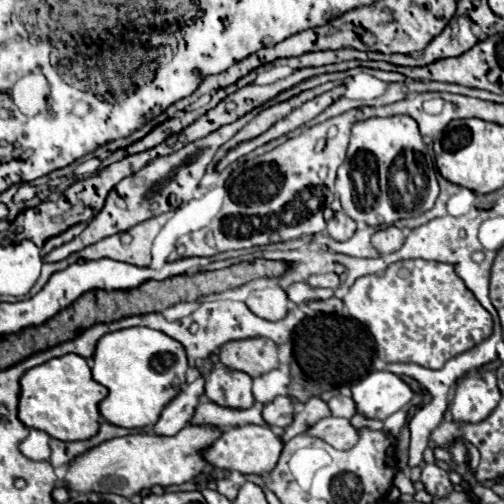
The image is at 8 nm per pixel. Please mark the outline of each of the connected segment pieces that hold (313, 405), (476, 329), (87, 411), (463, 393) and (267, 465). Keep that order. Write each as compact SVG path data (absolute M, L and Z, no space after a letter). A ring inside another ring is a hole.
M310 398L304 406L302 406L302 410L298 410L296 414L294 414L294 420L292 420L292 424L290 426L286 426L286 430L284 430L284 436L280 436L284 442L286 440L290 440L290 438L294 438L296 434L302 434L306 428L310 428L312 424L316 424L318 420L322 420L322 418L326 418L330 414L330 408L328 408L328 404L324 402L324 400L320 400L320 398Z
M400 260L390 264L382 274L358 278L344 296L350 316L362 322L376 340L377 357L384 362L414 362L424 368L440 370L450 358L474 348L492 334L492 316L456 276L454 268L444 262Z
M64 354L52 358L32 370L20 380L20 406L18 418L28 426L50 434L56 440L72 442L86 440L98 432L100 410L98 404L106 398L108 390L92 380L90 366L78 354Z
M492 372L464 374L456 382L450 414L456 422L482 422L500 402L500 390Z
M246 424L246 426L234 426L228 430L222 430L220 436L202 450L202 454L204 454L204 460L216 468L236 470L242 474L262 474L262 472L270 472L276 466L282 446L284 444L280 442L280 438L272 434L268 426Z

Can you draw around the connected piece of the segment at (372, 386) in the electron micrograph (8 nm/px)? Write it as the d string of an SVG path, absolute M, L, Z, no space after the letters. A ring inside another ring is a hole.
M372 372L352 386L356 412L366 418L384 420L412 400L414 392L392 372Z

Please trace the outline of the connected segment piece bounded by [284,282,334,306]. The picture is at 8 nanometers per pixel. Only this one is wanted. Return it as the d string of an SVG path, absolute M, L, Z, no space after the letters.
M294 282L284 292L286 292L288 300L292 300L298 306L302 306L302 304L306 304L310 300L326 300L326 298L330 298L334 294L328 288L312 288L308 282Z

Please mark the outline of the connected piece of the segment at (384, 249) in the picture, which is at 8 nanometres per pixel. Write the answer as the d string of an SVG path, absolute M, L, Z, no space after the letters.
M388 226L372 236L372 244L380 254L390 254L400 250L400 246L404 244L404 234L396 226Z

